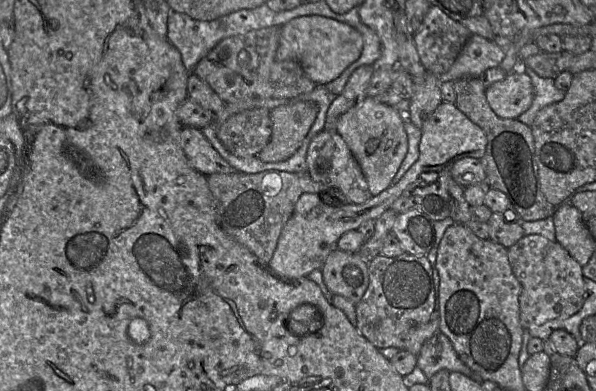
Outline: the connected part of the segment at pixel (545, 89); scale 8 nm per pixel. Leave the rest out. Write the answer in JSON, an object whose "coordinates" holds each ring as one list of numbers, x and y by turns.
{"coordinates":[[523,61,519,62,519,69,531,78,534,87,534,99,531,107,517,117,517,119,522,123,531,126,537,113,542,108,561,101,565,96,565,92,556,88,554,79,539,76,531,68,527,67]]}

